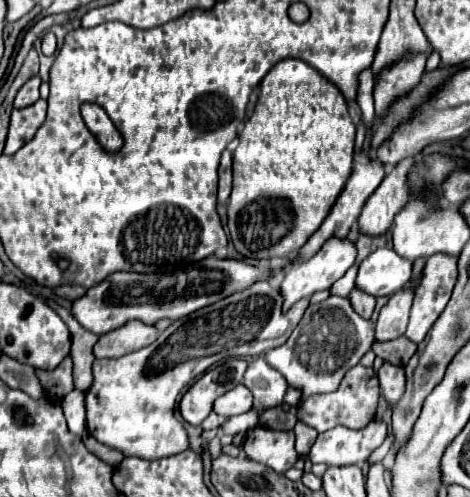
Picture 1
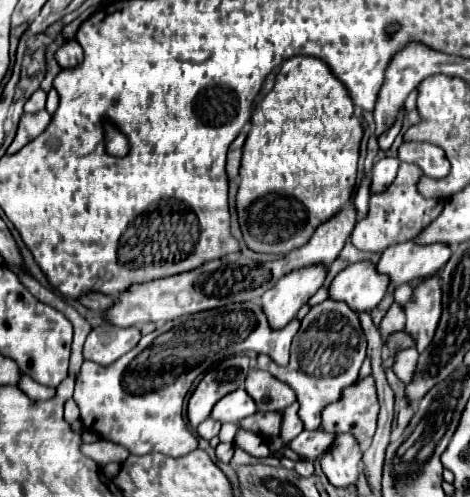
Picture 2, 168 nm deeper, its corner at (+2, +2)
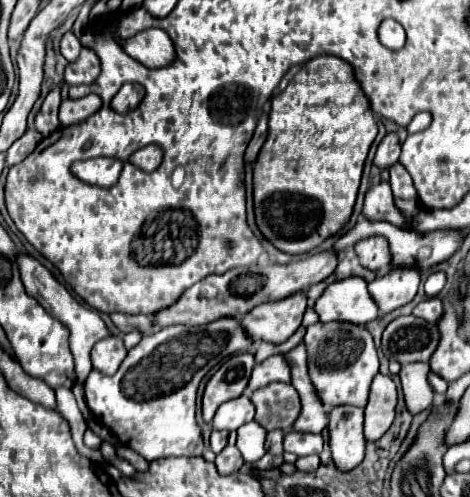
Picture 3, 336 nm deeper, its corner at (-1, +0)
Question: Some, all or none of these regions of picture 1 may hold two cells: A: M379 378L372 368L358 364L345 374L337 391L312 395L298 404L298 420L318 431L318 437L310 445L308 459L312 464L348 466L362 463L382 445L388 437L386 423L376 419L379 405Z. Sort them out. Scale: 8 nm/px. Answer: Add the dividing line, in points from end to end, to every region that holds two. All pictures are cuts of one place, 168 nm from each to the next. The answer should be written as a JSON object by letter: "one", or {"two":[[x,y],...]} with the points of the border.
{"A":{"two":[[376,419],[359,429],[337,425],[318,433]]}}

